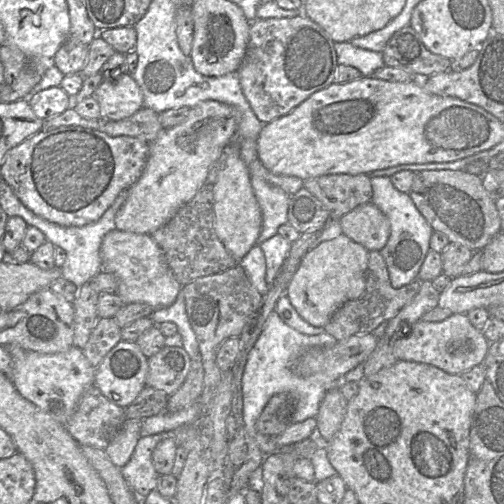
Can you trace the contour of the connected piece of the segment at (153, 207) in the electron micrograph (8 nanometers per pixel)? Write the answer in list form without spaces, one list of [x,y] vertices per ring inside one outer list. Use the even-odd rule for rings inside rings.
[[[206,100],[190,108],[183,123],[163,129],[149,144],[148,158],[140,178],[127,190],[127,200],[115,216],[116,228],[152,235],[168,223],[195,196],[223,149],[236,139],[238,122],[235,107]]]

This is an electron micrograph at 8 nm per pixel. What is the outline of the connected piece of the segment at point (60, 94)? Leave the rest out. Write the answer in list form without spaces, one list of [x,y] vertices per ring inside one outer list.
[[[60,86],[30,94],[28,102],[35,115],[42,120],[63,113],[73,104],[72,98]]]

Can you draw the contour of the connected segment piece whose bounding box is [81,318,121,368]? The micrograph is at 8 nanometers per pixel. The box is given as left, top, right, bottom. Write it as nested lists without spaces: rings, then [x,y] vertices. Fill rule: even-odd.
[[[113,318],[98,319],[86,345],[81,349],[96,368],[106,354],[121,341],[121,328]]]

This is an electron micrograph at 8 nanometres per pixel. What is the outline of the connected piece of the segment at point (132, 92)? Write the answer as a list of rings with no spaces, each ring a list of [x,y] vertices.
[[[129,73],[114,80],[102,80],[93,96],[99,104],[101,120],[123,120],[143,107],[143,95]]]

